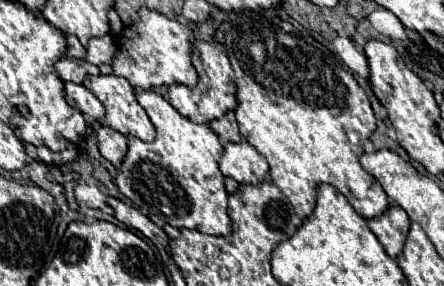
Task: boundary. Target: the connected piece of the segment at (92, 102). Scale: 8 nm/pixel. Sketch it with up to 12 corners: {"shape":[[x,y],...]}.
{"shape":[[65,83],[67,103],[93,119],[105,117],[103,103],[83,85]]}

